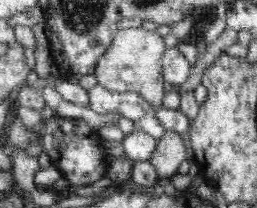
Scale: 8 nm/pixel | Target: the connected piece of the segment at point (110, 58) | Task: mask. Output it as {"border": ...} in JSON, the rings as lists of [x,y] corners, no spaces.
{"border":[[[141,27],[118,30],[110,47],[97,61],[93,75],[98,84],[116,93],[134,91],[142,95],[155,110],[162,108],[165,80],[162,76],[161,59],[166,49],[163,39],[156,30],[144,30]]]}

